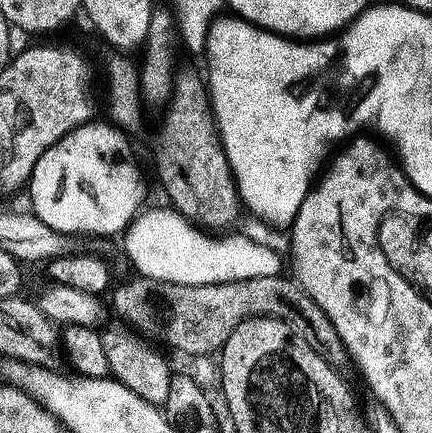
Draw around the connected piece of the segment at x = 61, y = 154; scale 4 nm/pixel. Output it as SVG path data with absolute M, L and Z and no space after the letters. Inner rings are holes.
M90 124L71 132L59 140L38 163L27 185L27 193L33 201L32 213L48 228L59 234L94 234L97 238L109 238L112 234L124 235L142 209L145 198L145 178L133 159L133 150L124 133L116 125Z

